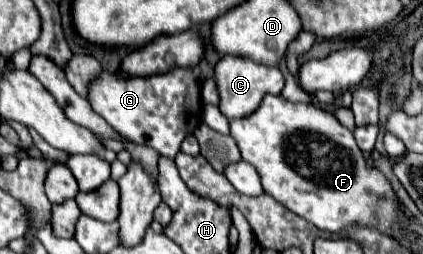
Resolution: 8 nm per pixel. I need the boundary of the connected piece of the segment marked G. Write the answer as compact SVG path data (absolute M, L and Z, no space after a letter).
M174 67L162 75L150 77L118 77L112 71L102 71L90 81L88 95L92 109L108 121L122 137L156 149L160 155L174 159L180 143L196 129L202 115L202 95L196 69Z

